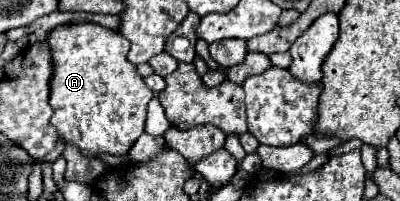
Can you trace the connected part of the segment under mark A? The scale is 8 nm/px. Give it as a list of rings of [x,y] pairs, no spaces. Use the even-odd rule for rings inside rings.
[[[70,22],[70,24],[60,24],[56,26],[50,34],[48,34],[48,46],[52,48],[52,84],[50,84],[50,106],[54,110],[52,114],[52,126],[58,130],[58,134],[68,142],[68,144],[74,144],[82,150],[82,154],[86,156],[96,156],[100,152],[108,152],[108,154],[128,154],[128,150],[132,148],[132,144],[136,142],[136,138],[140,134],[144,134],[144,120],[146,120],[146,106],[152,98],[152,90],[146,88],[142,76],[136,72],[136,66],[132,66],[128,62],[128,50],[130,50],[130,42],[126,38],[120,36],[120,32],[116,30],[110,30],[110,28],[104,28],[100,24],[94,24],[94,22]]]

